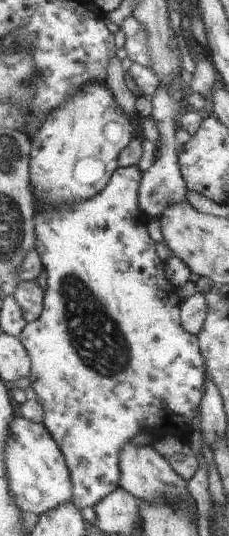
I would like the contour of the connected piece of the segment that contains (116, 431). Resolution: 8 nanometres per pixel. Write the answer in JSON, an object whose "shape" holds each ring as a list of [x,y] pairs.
{"shape":[[[137,166],[120,167],[113,173],[112,181],[107,188],[89,200],[61,206],[61,208],[51,208],[51,210],[41,210],[38,205],[36,206],[36,249],[47,272],[48,286],[44,298],[45,308],[39,320],[27,323],[25,330],[18,338],[31,355],[32,370],[28,380],[45,409],[43,424],[56,439],[68,462],[73,483],[72,501],[81,509],[97,505],[97,502],[103,501],[103,498],[107,498],[111,492],[121,487],[119,454],[123,446],[133,440],[135,434],[144,431],[148,435],[152,432],[163,432],[163,434],[181,436],[192,432],[195,422],[202,418],[200,408],[205,396],[205,372],[208,372],[206,362],[204,355],[201,354],[197,335],[189,334],[185,327],[181,326],[180,305],[184,300],[179,295],[177,287],[168,279],[167,263],[159,258],[155,240],[147,232],[147,223],[151,217],[140,207],[141,179],[142,172]]]}

